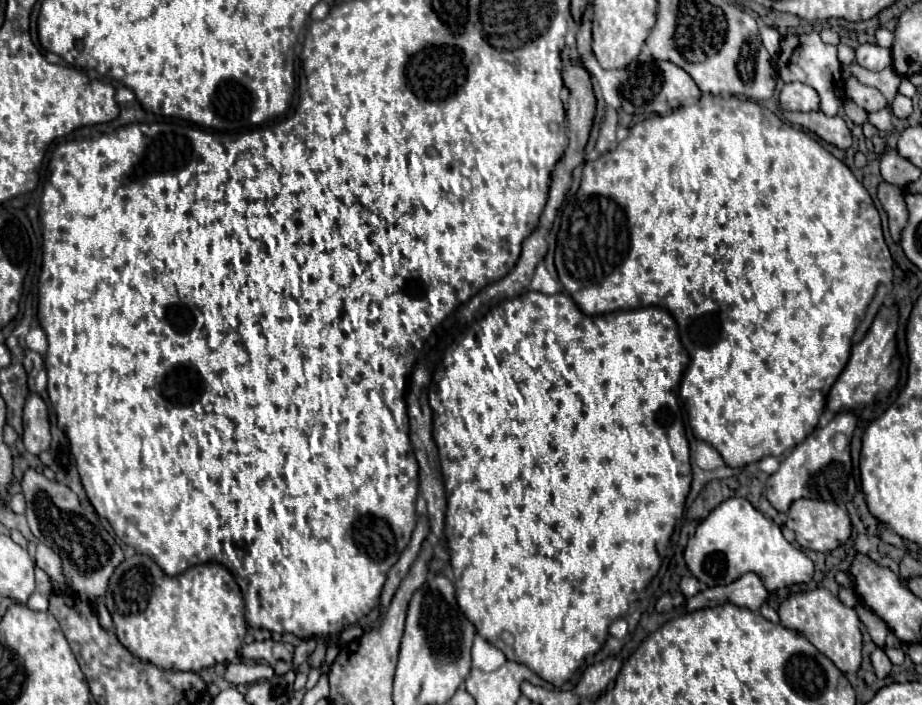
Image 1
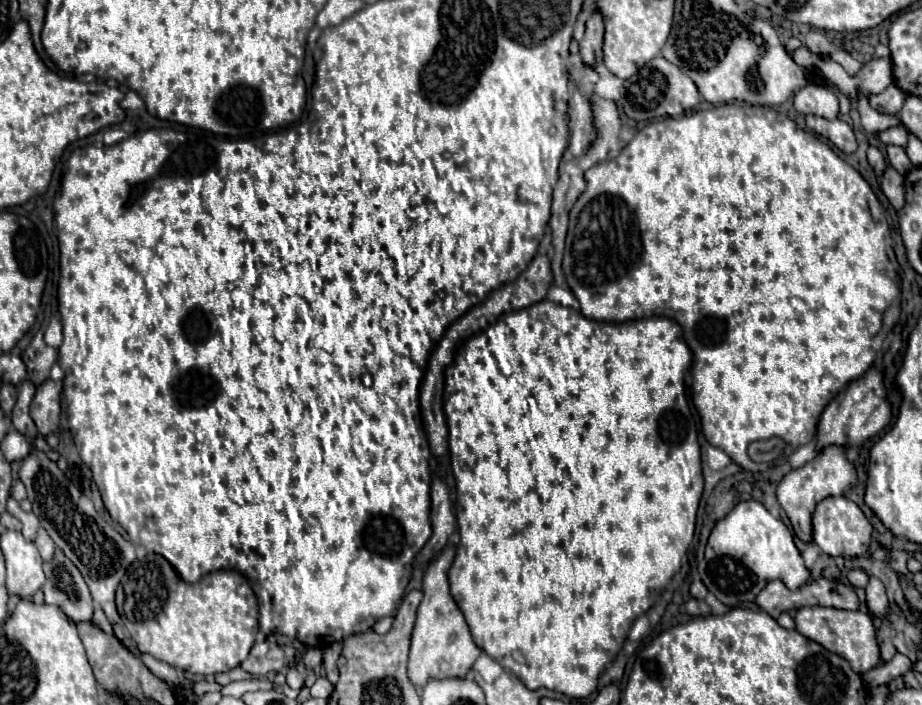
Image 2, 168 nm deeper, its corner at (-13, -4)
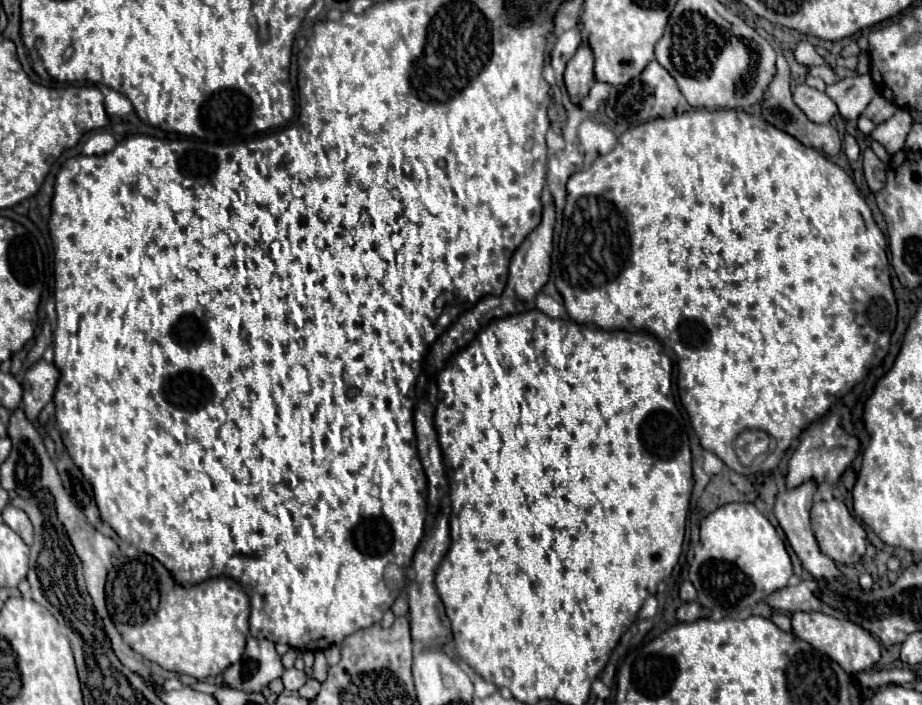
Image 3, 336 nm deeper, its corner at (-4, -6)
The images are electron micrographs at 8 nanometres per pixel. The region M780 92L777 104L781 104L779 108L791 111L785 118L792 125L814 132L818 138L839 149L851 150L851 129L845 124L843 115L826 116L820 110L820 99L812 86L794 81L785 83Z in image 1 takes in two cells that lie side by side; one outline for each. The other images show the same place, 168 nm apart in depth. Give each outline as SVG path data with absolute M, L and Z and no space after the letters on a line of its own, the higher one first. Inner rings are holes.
M798 81L785 83L780 92L777 104L786 111L807 113L820 109L817 91L808 84Z
M819 109L807 113L791 112L791 114L785 114L785 118L792 125L802 128L806 132L814 132L818 138L832 146L851 150L850 147L853 144L851 129L849 130L845 124L843 115L826 116Z

